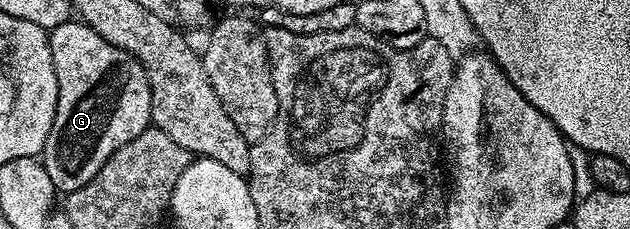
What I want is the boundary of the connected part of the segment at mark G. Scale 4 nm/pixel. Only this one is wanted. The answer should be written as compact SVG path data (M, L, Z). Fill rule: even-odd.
M72 18L50 29L53 74L57 74L57 110L41 163L60 193L81 190L125 142L152 127L149 78L125 50L105 42L89 25Z

